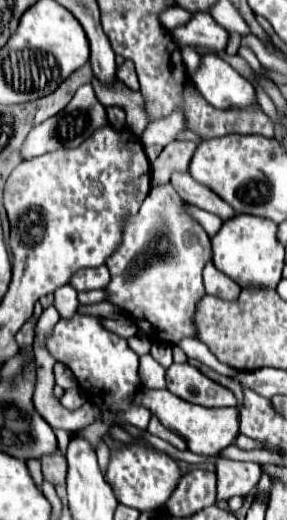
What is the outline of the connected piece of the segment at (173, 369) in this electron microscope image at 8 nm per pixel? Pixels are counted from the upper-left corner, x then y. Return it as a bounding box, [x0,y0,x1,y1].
[166,363,236,407]

